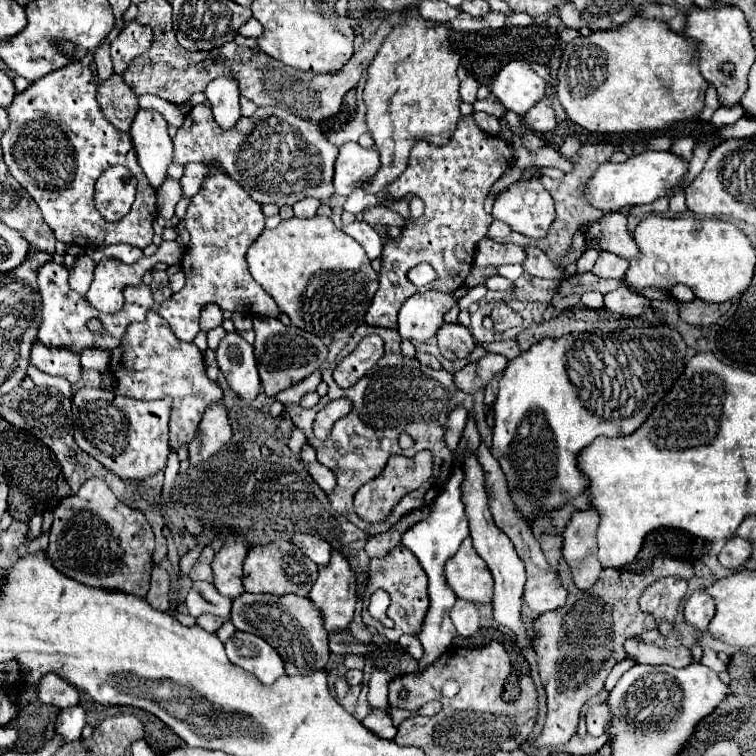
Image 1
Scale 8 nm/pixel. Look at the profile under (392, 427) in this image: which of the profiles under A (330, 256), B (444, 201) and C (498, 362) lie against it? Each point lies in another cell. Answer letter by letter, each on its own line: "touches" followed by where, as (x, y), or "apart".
A: touches (354, 331)
B: touches (379, 326)
C: touches (458, 387)

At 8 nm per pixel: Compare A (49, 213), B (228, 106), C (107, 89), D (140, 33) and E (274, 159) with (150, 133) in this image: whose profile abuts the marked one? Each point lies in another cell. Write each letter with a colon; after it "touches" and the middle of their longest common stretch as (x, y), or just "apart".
A: touches (139, 162)
B: apart
C: touches (132, 119)
D: apart
E: touches (173, 150)

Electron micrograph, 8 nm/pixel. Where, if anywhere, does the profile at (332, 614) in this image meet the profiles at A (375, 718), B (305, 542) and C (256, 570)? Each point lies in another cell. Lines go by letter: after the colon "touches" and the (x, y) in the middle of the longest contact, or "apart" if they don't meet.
A: apart
B: touches (329, 558)
C: touches (314, 581)

